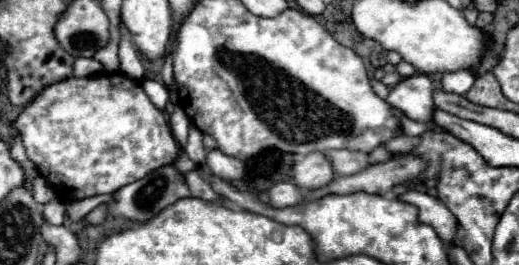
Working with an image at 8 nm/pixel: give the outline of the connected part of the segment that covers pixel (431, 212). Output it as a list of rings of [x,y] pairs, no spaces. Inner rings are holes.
[[[407,189],[403,195],[399,195],[399,199],[415,205],[419,209],[419,221],[431,225],[441,237],[441,241],[451,243],[455,239],[457,221],[453,213],[443,205],[443,201],[427,195],[425,191],[417,191],[417,189]]]

